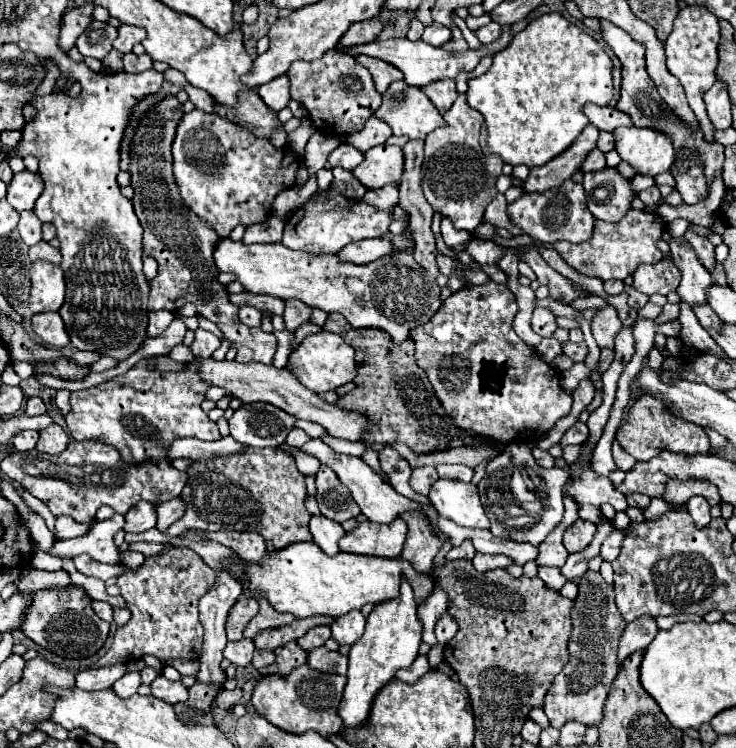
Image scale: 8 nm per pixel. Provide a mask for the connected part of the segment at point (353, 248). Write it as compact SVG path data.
M378 237L378 239L364 239L362 243L350 243L350 247L344 247L340 255L350 263L370 263L392 251L394 251L392 241L388 241L386 237Z

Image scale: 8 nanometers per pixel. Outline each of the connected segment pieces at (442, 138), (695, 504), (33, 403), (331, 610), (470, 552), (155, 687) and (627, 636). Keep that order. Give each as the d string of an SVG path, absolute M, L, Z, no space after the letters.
M460 93L458 99L454 101L454 105L450 107L450 111L444 113L444 121L446 125L432 131L426 137L426 159L422 165L422 191L426 201L432 205L434 211L438 211L442 217L448 217L456 229L464 229L464 231L474 231L484 215L484 209L488 207L488 203L494 199L496 195L496 179L498 175L502 175L502 159L492 157L482 153L480 149L480 127L484 123L482 115L478 111L474 111L468 103L466 103L466 95Z
M692 497L686 503L686 511L692 515L698 529L702 529L702 527L706 527L710 523L710 505L708 505L708 501L704 497Z
M28 397L28 401L26 401L26 413L28 415L42 415L42 413L46 413L44 401L40 397Z
M302 541L274 553L264 553L264 557L256 563L226 557L222 559L222 569L228 571L240 583L248 581L250 591L266 597L268 603L278 613L292 613L294 617L312 617L312 615L342 617L352 609L362 609L362 605L366 603L382 603L386 599L398 597L402 571L416 593L418 605L422 605L422 601L426 601L426 597L434 589L432 577L426 575L426 579L422 579L422 575L414 575L410 563L406 563L400 557L382 559L344 551L328 557L326 553L320 551L320 547L314 541Z
M462 543L458 547L452 547L448 553L446 553L446 561L456 561L456 559L472 559L474 557L474 547L472 543Z
M158 675L152 681L152 695L164 703L176 705L176 703L184 703L188 699L188 689L180 681L168 681L166 677Z
M642 615L636 621L626 625L624 635L620 637L620 647L618 647L618 661L622 663L628 655L632 655L638 649L646 649L650 641L654 641L658 633L656 619L652 615Z

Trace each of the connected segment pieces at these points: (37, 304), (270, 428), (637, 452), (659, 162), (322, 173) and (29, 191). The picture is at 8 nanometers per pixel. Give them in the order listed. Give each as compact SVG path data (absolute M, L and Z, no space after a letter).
M34 261L30 269L32 289L28 307L32 313L58 311L64 303L64 273L58 265L48 261Z
M270 403L242 405L228 419L230 437L248 447L278 447L294 427L294 417Z
M642 395L642 397L638 397L634 401L634 407L630 407L628 419L620 427L620 435L618 437L620 437L620 447L626 453L630 453L632 457L636 457L638 461L652 459L662 449L676 451L676 453L682 451L686 455L708 453L710 451L710 441L708 441L708 437L706 437L706 433L704 433L702 427L698 427L696 423L690 423L690 421L684 421L684 419L676 419L660 403L660 399L650 397L650 395Z
M618 127L614 129L616 151L624 161L634 165L638 173L656 177L668 171L674 161L674 147L668 135L650 127Z
M320 169L320 171L316 173L316 179L318 179L318 191L314 193L314 197L316 197L316 195L326 193L326 191L328 191L328 187L332 185L332 181L334 181L334 177L332 177L332 171L330 171L330 169Z
M22 171L22 173L14 175L14 179L8 187L6 199L18 213L30 211L42 193L42 187L44 187L44 183L42 183L40 175L30 173L30 171Z

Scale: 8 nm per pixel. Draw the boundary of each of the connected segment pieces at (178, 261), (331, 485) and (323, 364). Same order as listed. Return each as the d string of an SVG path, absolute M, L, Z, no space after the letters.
M168 95L156 107L146 111L140 119L132 143L130 143L130 179L132 179L132 205L140 225L144 227L144 253L154 255L158 261L158 275L150 281L148 295L148 311L168 309L176 311L178 305L190 301L196 305L198 315L216 323L224 337L236 345L236 361L238 363L272 363L276 351L276 337L272 333L262 331L260 327L246 327L238 323L238 307L228 301L226 287L218 281L218 269L214 267L214 247L220 241L220 235L200 219L190 207L182 201L178 185L172 173L172 141L176 135L176 127L182 119L182 105L174 95Z
M324 465L316 473L316 501L318 501L320 513L338 523L360 515L348 487L342 485L338 481L338 475Z
M328 331L308 335L302 341L302 345L290 355L288 369L294 369L294 375L306 387L310 387L314 393L332 391L340 385L346 385L346 383L354 381L354 377L358 375L356 363L354 363L354 349L350 345L346 345L342 337L338 337L334 333L328 333Z

